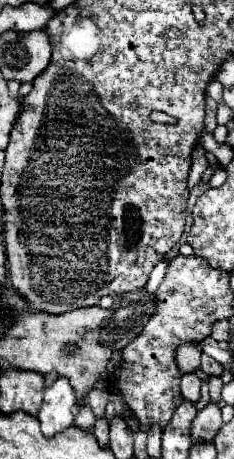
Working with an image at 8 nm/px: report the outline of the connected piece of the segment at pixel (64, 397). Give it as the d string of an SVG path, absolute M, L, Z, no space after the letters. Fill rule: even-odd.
M58 378L50 388L44 392L44 404L38 412L40 428L44 436L54 436L74 424L74 390L68 380Z

